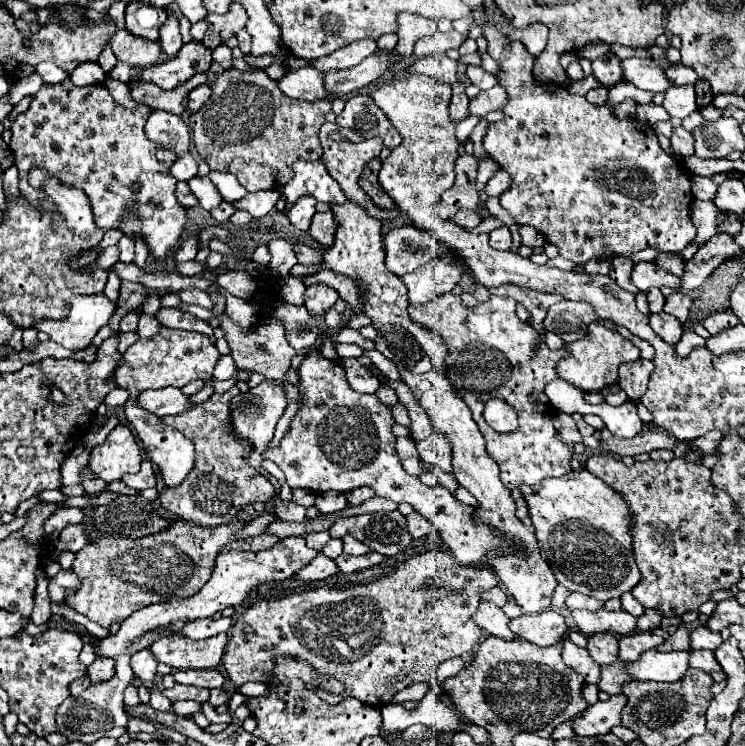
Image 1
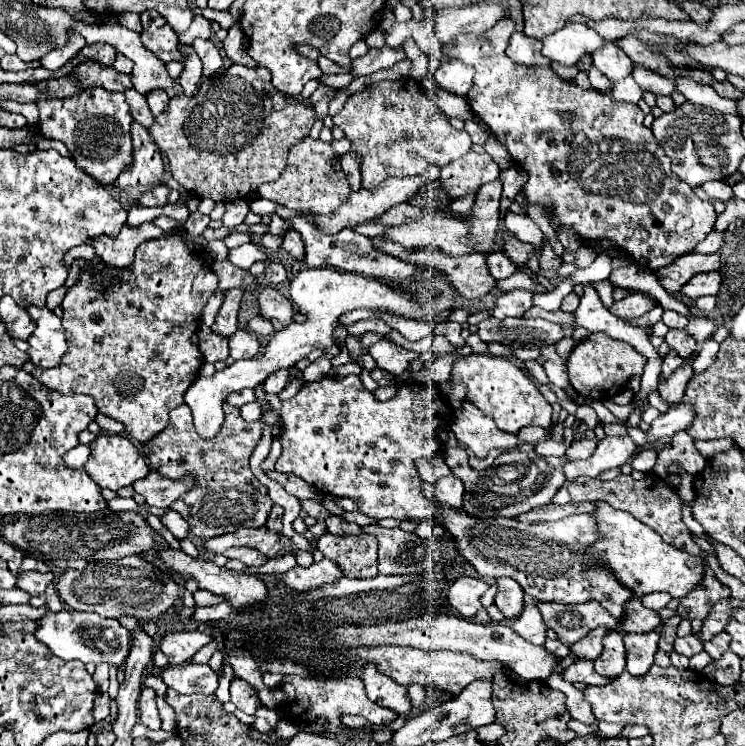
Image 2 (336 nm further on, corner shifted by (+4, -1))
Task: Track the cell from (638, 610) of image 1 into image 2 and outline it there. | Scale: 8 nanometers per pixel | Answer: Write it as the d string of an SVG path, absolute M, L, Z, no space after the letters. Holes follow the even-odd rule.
M650 593L650 595L644 595L644 597L642 597L642 603L644 603L648 609L660 611L660 609L664 609L664 607L668 605L670 599L672 599L672 597L666 595L666 593Z

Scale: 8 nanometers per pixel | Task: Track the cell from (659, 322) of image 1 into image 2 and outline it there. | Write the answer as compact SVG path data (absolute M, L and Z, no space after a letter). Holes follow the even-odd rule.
M668 351L666 359L662 361L662 373L660 373L660 377L662 377L662 379L668 379L682 363L684 363L684 359L680 359L674 351Z

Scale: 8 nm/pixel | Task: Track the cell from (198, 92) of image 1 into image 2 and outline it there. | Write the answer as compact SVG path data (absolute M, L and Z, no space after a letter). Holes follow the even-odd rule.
M154 89L154 91L150 91L150 93L146 95L146 101L148 101L150 111L152 111L154 115L160 115L160 113L166 109L170 97L168 97L166 91L162 91L162 89Z

